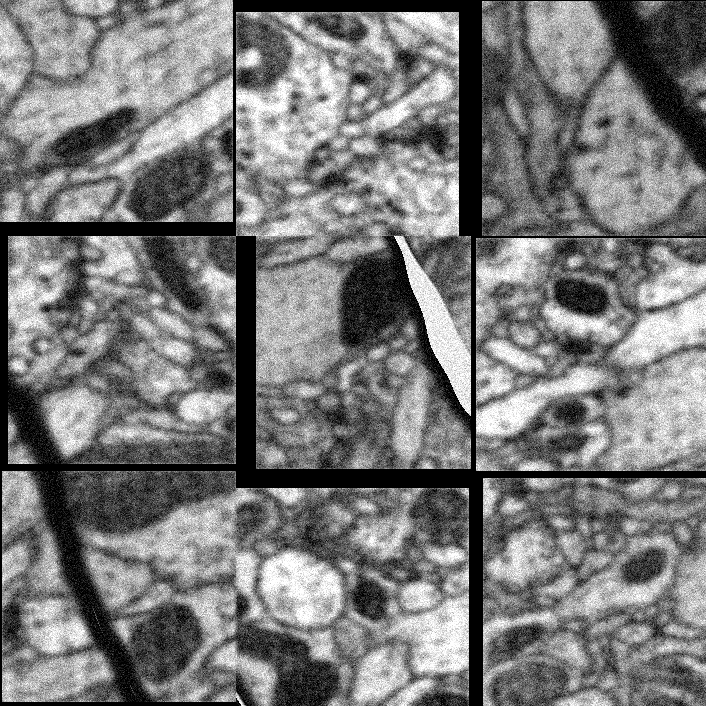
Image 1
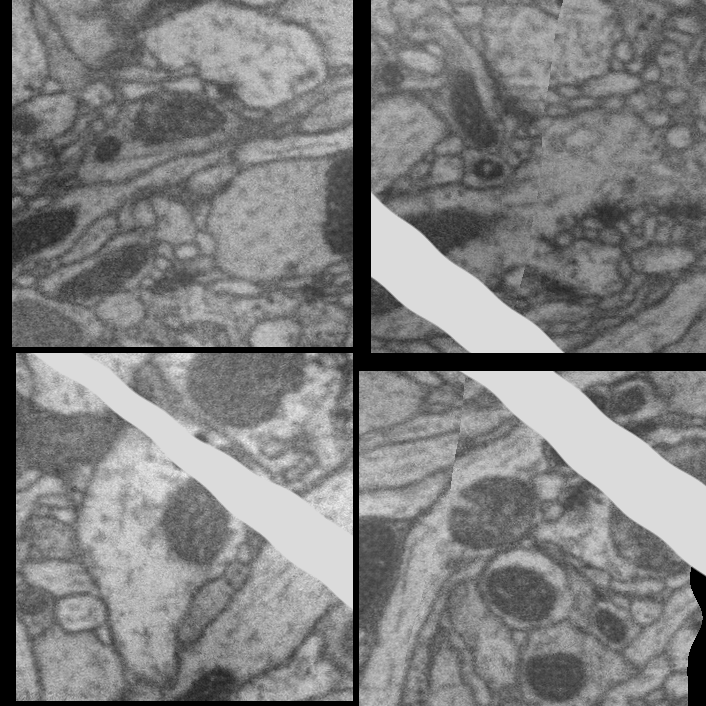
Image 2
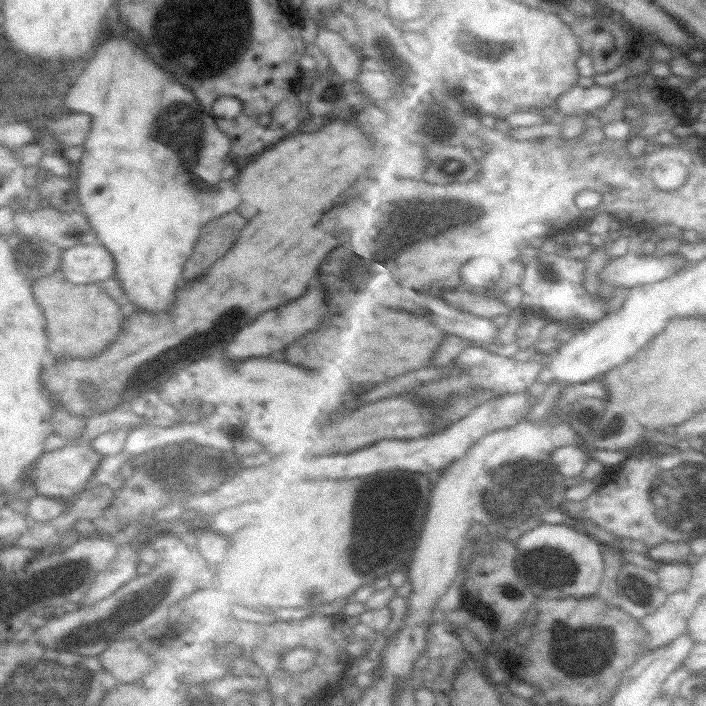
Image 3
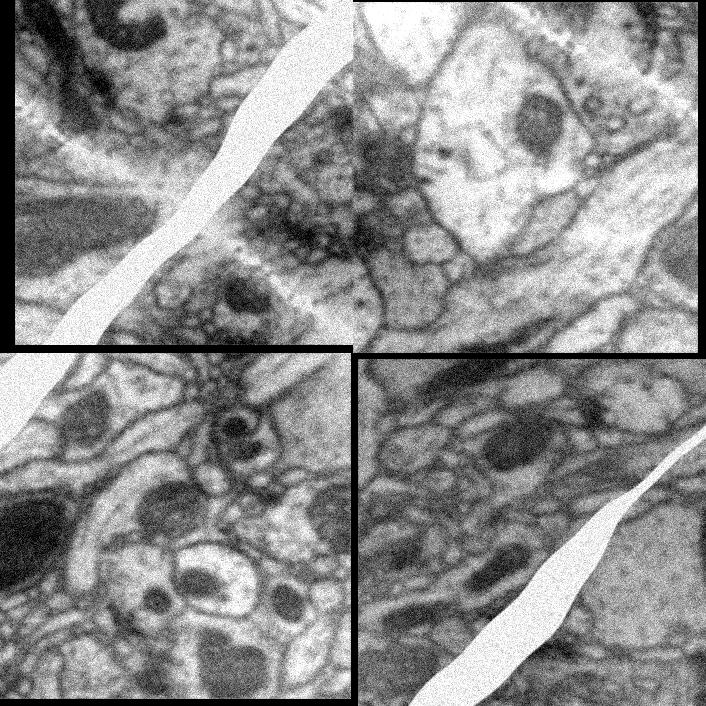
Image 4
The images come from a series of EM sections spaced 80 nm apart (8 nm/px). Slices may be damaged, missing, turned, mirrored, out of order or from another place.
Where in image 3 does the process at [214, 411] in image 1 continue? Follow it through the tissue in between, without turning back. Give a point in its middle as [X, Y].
[405, 162]

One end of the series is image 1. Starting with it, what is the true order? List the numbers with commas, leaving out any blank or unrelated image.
1, 4, 3, 2

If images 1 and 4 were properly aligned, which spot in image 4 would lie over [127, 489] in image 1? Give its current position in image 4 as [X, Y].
[30, 240]

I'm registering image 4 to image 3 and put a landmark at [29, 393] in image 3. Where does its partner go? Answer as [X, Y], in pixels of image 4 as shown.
[370, 374]

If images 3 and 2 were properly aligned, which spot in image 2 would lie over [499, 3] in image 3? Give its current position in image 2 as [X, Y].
[540, 14]

